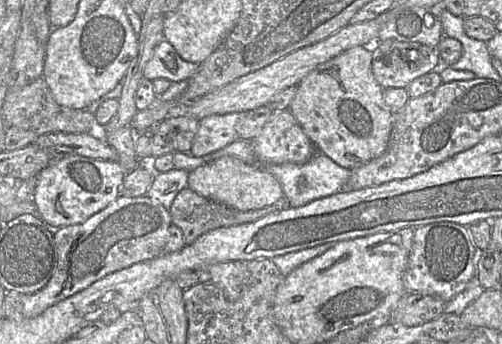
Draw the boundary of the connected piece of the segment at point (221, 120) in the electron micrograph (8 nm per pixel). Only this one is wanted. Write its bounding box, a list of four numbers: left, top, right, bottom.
[190,113,239,157]

